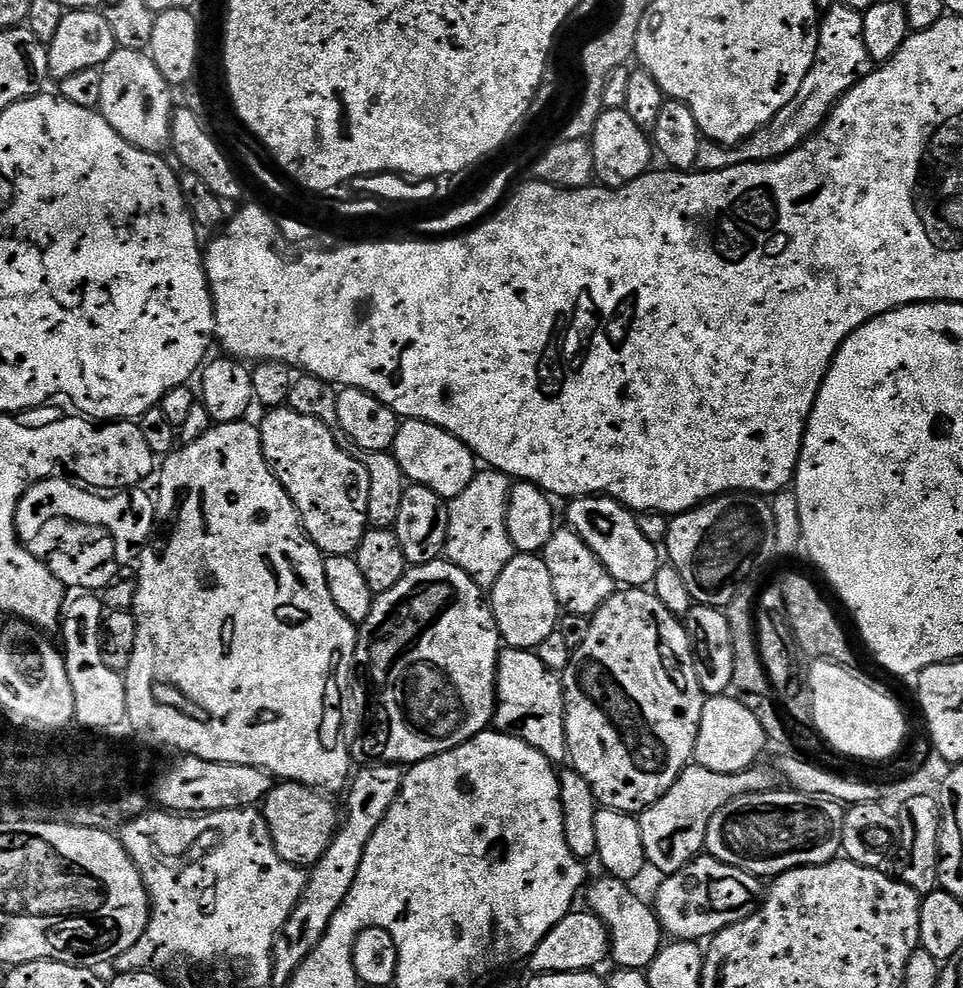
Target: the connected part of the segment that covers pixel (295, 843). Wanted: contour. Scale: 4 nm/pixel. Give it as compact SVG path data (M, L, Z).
M280 782L273 786L262 802L264 821L270 830L274 850L282 862L290 862L295 868L311 869L326 854L338 827L338 812L327 795L307 788L305 784Z

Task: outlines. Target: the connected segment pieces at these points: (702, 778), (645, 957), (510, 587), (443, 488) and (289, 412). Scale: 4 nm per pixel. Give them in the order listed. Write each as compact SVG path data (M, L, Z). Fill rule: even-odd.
M697 763L685 768L674 786L670 786L670 790L666 790L666 794L662 794L658 802L639 813L645 861L651 867L653 864L660 874L671 874L695 860L705 851L708 827L714 814L718 814L722 806L726 806L734 798L775 792L781 787L782 772L779 767L760 767L753 766L738 774L714 774L714 770L706 770Z
M604 874L601 875L601 880L596 880L587 885L586 896L588 892L587 907L591 911L597 913L600 921L608 928L608 942L610 945L610 960L611 963L616 963L615 967L620 970L629 972L644 972L654 962L654 958L658 958L660 949L666 940L666 933L660 926L660 920L656 917L655 907L651 903L648 904L644 900L639 900L634 893L631 892L631 887L626 886L625 881L616 880L614 877Z
M513 555L512 561L498 574L498 582L490 590L490 603L492 613L496 619L496 625L500 631L500 639L507 647L526 648L535 650L543 640L557 631L562 609L554 594L554 582L550 578L550 570L546 570L546 562L543 555Z
M404 420L390 451L398 466L402 466L405 481L434 490L434 494L438 494L445 502L450 502L458 494L462 494L462 490L470 486L478 471L477 457L472 455L466 445L454 438L454 434L430 422Z
M287 406L265 411L263 415L264 421L259 421L258 427L264 457L272 467L272 473L280 479L280 485L286 490L286 494L290 494L300 515L304 533L325 557L352 556L365 532L369 531L366 506L370 498L370 478L366 470L351 451L340 448L339 442L332 437L335 436L333 429L318 422L318 418L298 414Z

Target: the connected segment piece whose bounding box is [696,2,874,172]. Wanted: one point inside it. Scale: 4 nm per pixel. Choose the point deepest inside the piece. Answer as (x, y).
(841, 60)

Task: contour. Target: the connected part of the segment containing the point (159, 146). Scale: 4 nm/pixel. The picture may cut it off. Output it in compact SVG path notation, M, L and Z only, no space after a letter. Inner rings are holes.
M117 48L102 65L100 73L100 115L126 142L147 152L163 153L172 142L173 89L162 78L158 66L154 66L151 55Z

